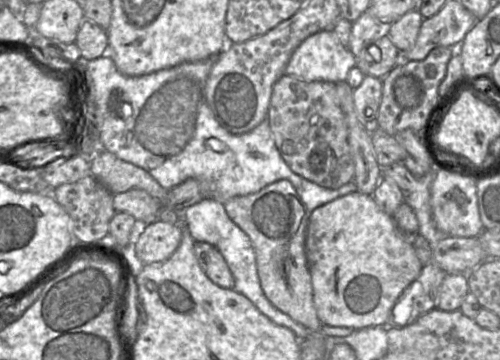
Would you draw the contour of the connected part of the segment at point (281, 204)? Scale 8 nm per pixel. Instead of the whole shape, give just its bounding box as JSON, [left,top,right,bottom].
[223,179,322,331]

